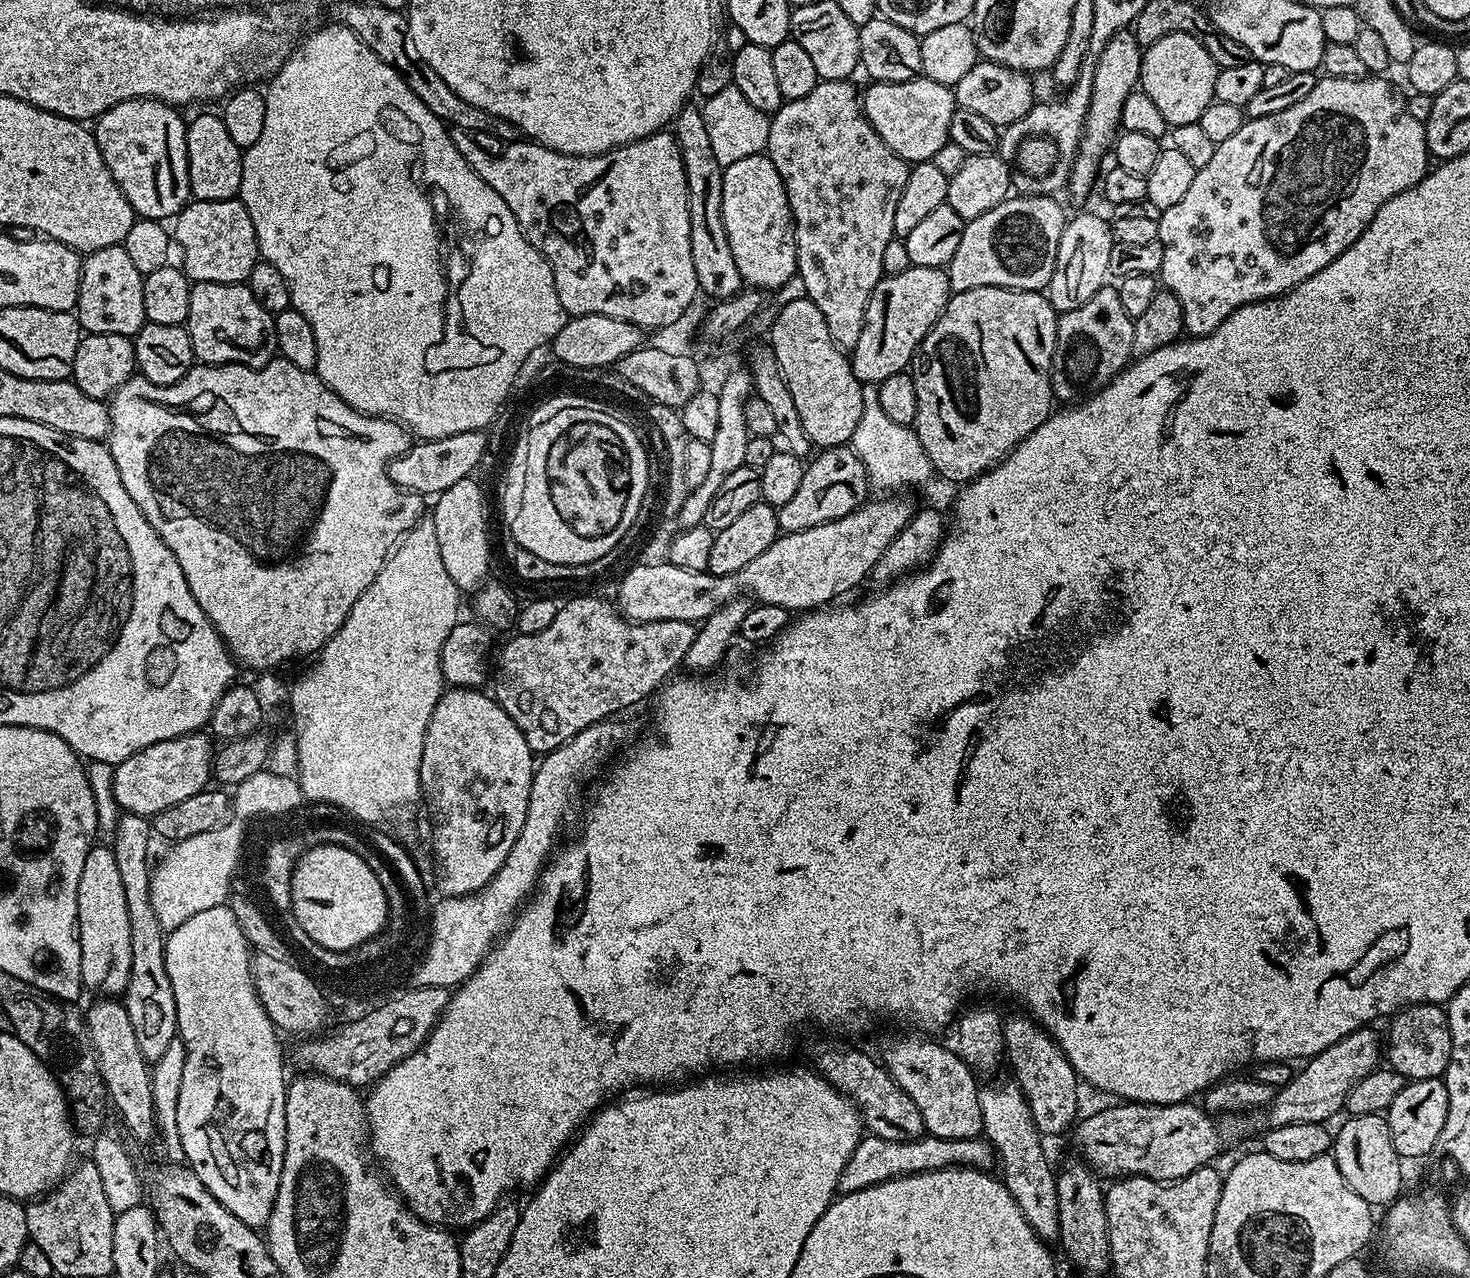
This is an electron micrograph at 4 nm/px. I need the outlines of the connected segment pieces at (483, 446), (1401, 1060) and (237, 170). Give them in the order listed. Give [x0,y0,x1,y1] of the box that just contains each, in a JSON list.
[[388,431,488,498],[1387,1002,1452,1080],[186,112,244,200]]

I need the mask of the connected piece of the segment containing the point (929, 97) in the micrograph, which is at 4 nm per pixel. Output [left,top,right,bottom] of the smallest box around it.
[862,78,958,165]

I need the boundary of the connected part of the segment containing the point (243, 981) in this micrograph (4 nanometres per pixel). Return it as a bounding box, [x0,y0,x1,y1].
[164,906,288,1230]

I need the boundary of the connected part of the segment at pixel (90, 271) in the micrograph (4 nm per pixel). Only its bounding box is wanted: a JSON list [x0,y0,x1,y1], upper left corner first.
[75,244,145,338]

